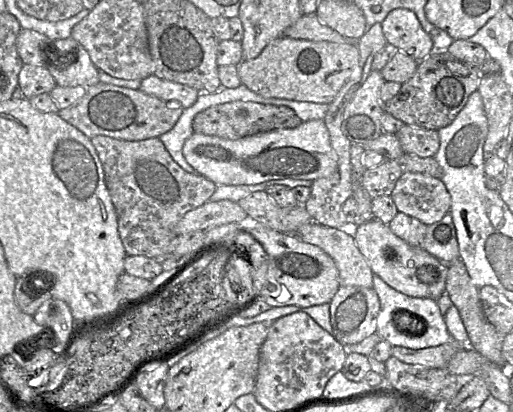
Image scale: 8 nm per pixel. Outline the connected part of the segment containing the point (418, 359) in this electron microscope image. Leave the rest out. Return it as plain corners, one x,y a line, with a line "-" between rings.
454,340
436,347
418,350
393,346
391,348
391,356
407,364
421,365
429,368
446,368
446,365
460,349
460,346
461,344

